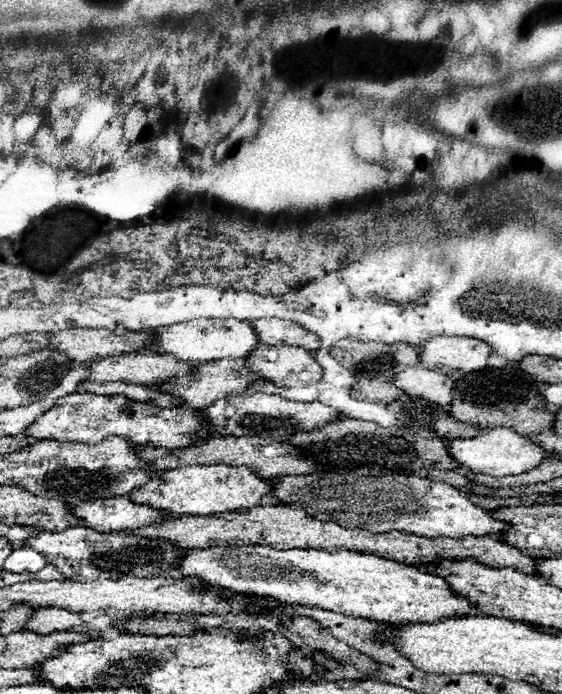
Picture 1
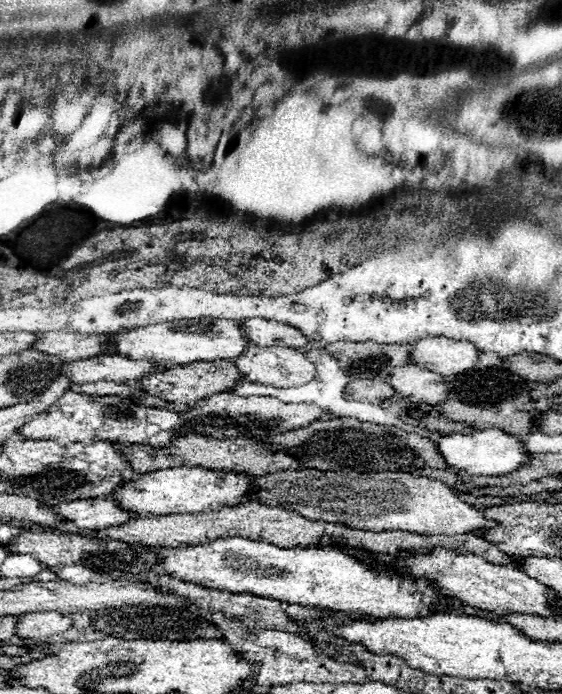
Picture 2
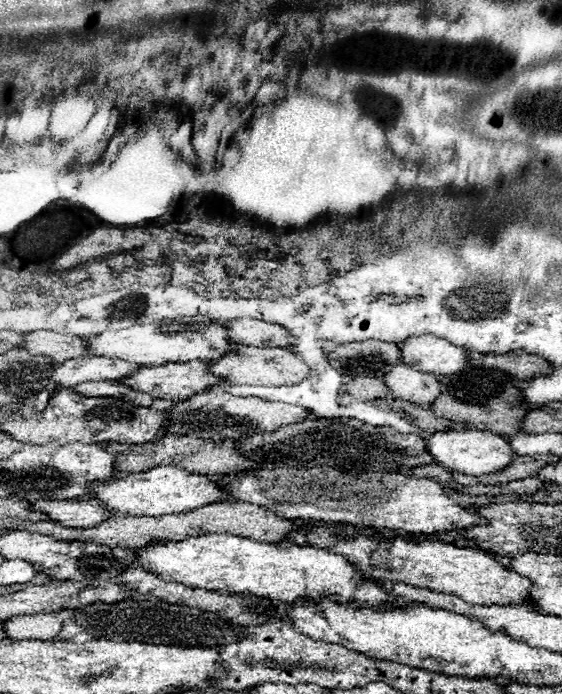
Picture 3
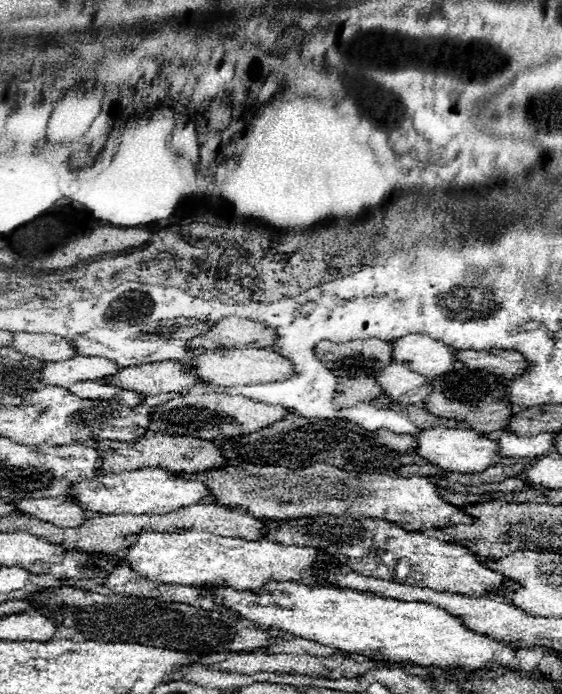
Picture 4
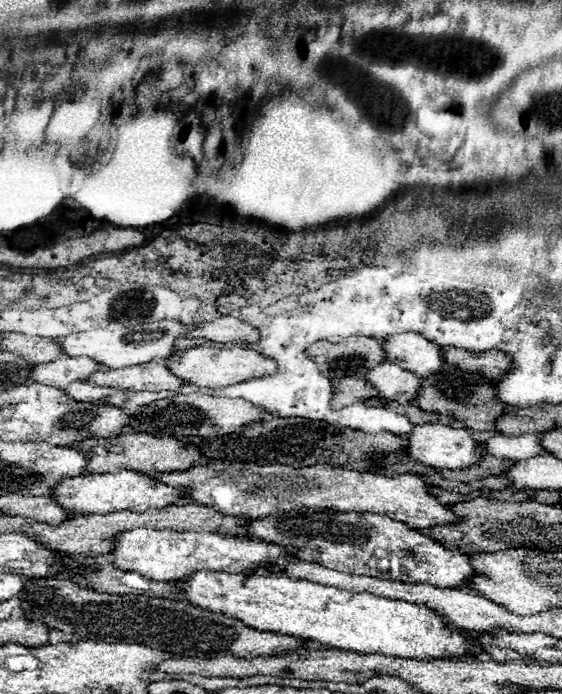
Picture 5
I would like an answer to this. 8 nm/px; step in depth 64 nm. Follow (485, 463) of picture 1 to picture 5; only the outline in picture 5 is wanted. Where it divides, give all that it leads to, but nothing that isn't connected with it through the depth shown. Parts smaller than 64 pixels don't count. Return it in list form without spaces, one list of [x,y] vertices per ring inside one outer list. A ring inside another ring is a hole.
[[[420,424],[420,426],[412,428],[412,432],[406,436],[406,440],[408,440],[406,454],[412,460],[422,462],[424,466],[456,470],[456,468],[472,466],[482,458],[480,448],[476,446],[476,440],[464,428],[450,428],[450,426],[442,426],[442,424]]]

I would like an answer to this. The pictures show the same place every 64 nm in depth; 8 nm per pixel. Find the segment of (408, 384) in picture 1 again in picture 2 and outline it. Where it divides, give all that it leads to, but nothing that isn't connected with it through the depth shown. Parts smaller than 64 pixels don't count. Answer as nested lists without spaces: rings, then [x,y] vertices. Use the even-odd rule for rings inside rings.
[[[416,364],[394,368],[392,376],[386,382],[396,390],[396,394],[410,402],[436,406],[438,402],[442,402],[442,398],[446,398],[444,378],[436,372],[422,370]]]

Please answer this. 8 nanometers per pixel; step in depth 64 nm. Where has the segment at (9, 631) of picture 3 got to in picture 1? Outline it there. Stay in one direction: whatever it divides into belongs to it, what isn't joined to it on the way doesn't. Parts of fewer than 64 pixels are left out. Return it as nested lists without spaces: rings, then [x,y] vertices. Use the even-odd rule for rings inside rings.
[[[40,608],[30,616],[24,630],[36,632],[36,634],[50,634],[50,632],[70,630],[80,624],[82,622],[76,612],[68,612],[68,610],[60,610],[60,608]]]

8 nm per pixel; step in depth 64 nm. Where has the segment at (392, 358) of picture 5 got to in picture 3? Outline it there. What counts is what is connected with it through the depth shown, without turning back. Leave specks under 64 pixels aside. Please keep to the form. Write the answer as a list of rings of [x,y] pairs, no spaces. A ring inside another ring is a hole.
[[[430,334],[406,338],[398,346],[400,346],[402,362],[406,362],[408,366],[414,366],[414,370],[426,370],[430,374],[442,376],[442,374],[454,374],[454,370],[462,370],[468,366],[468,354],[464,348],[458,348],[458,346],[454,346],[442,338],[434,338]]]

